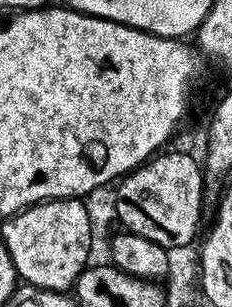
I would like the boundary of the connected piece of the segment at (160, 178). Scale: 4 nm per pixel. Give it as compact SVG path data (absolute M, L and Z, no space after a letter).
M160 151L118 181L115 216L126 231L149 238L149 242L157 242L157 246L162 248L174 250L185 247L195 235L200 235L205 168L187 152L167 151Z

